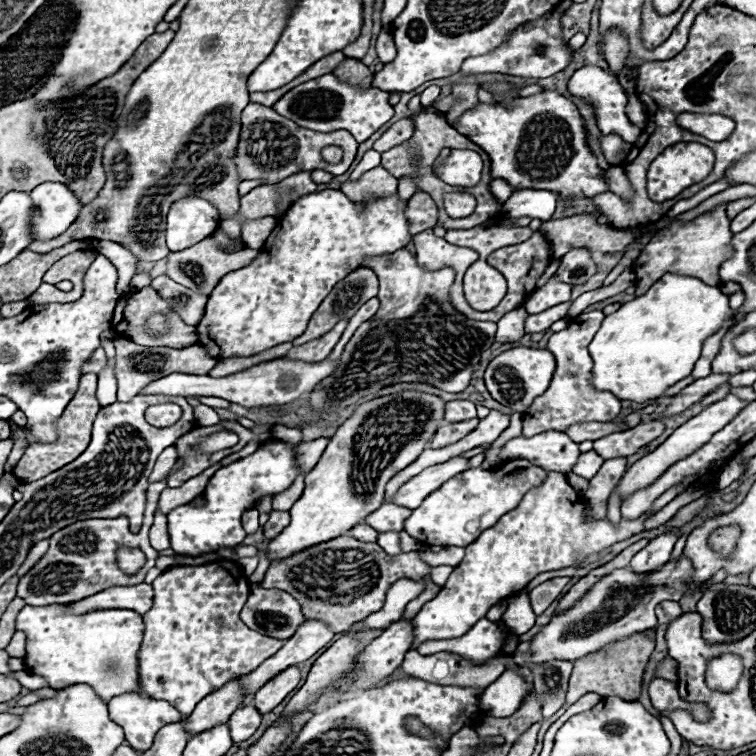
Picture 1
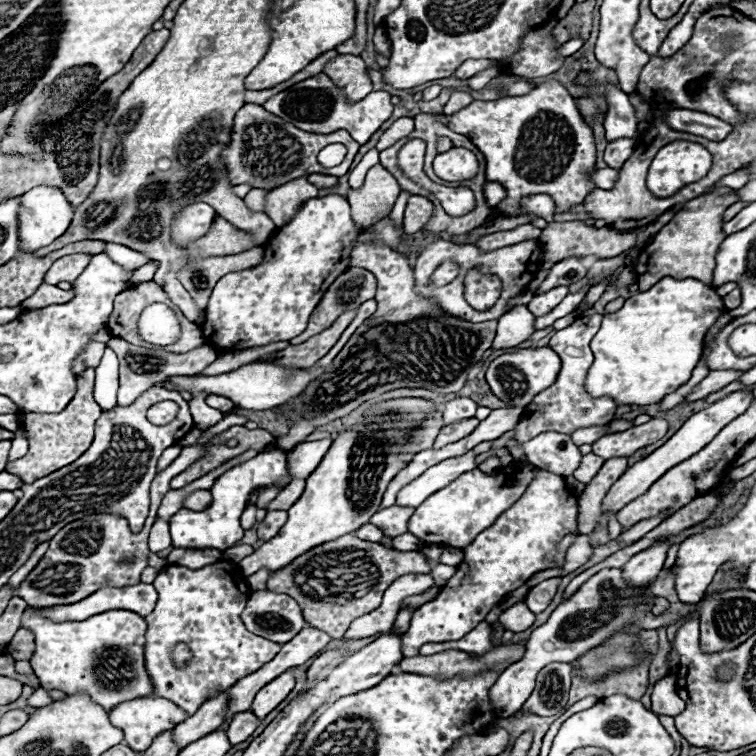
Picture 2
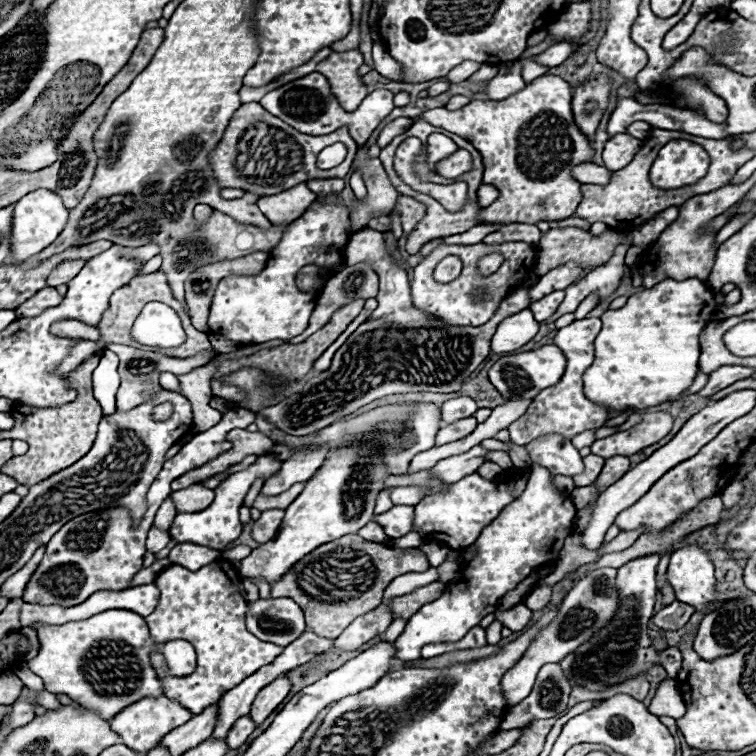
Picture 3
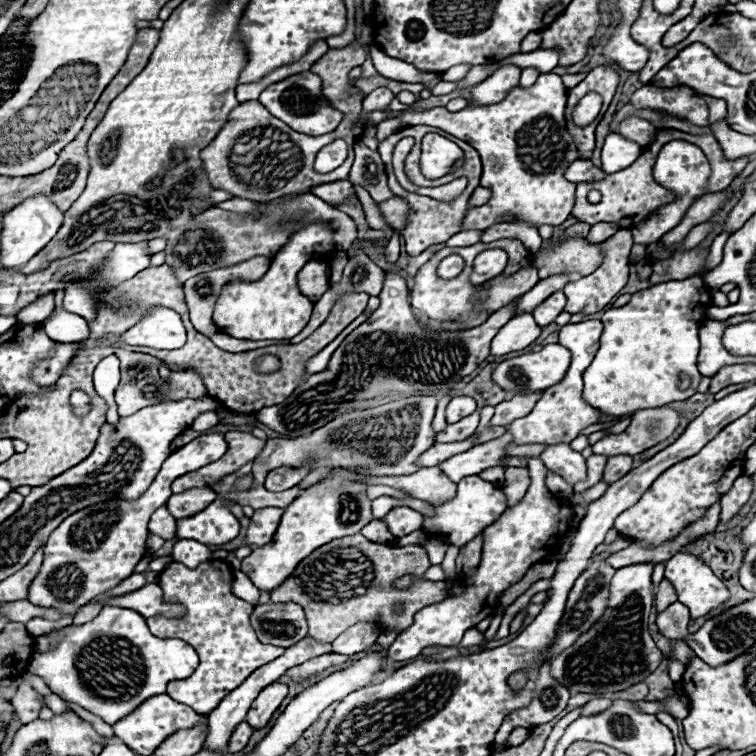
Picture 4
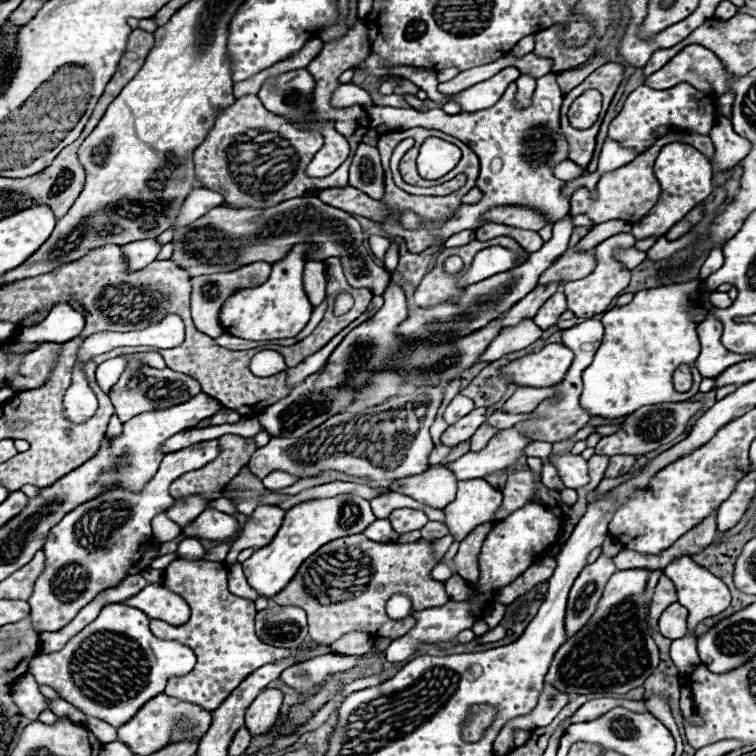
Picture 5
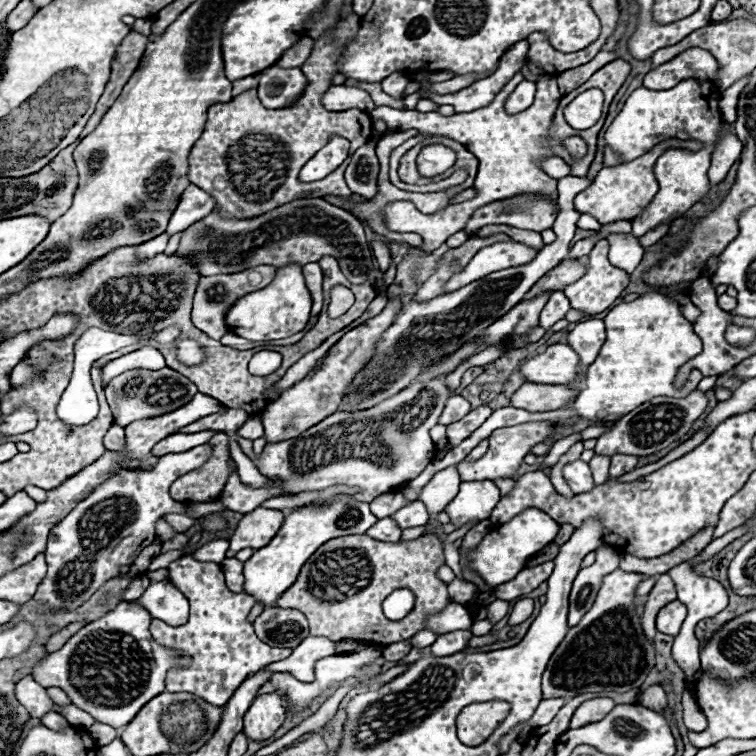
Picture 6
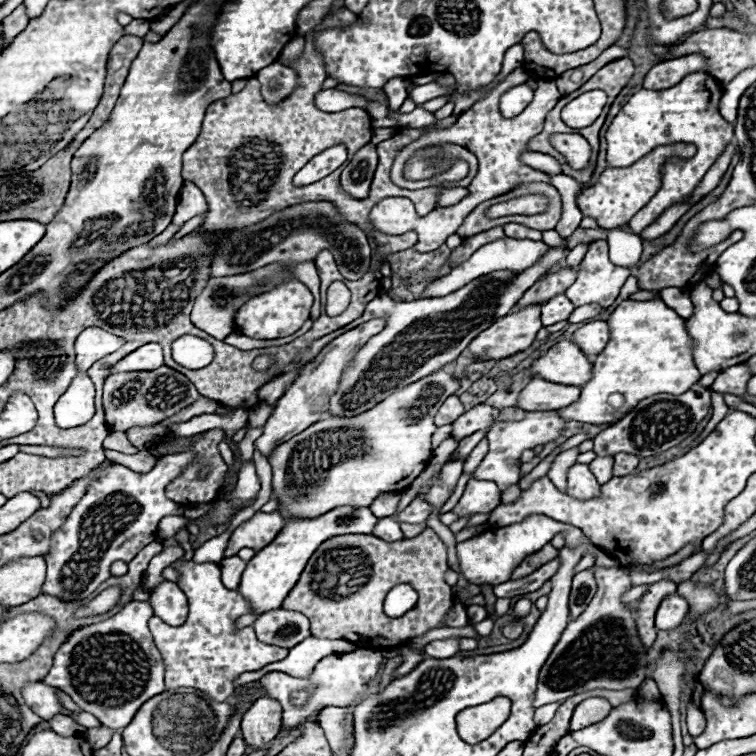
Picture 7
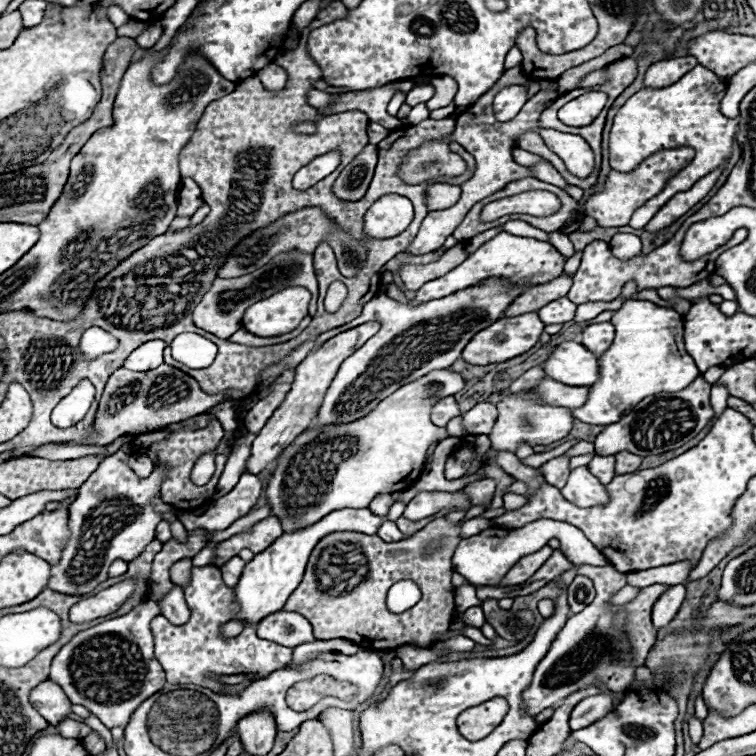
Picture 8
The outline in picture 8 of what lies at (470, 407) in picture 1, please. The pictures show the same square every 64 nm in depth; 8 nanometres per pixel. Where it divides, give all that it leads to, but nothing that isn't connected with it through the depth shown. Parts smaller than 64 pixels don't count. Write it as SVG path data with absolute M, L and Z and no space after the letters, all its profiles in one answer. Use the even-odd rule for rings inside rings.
M446 396L446 398L440 398L434 406L432 406L432 422L436 426L446 426L454 416L458 416L460 410L458 410L458 404L454 400L454 396Z

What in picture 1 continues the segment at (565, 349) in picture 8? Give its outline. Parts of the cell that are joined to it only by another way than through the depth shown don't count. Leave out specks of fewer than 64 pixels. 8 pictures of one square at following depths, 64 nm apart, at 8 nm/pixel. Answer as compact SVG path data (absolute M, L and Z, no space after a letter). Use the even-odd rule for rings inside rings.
M516 346L512 350L498 354L488 364L488 368L484 372L484 380L486 380L488 392L492 394L494 400L498 400L500 404L522 414L532 404L532 400L548 388L554 370L556 370L556 360L554 360L552 352L548 352L546 348L534 350L534 348L526 348L526 346Z

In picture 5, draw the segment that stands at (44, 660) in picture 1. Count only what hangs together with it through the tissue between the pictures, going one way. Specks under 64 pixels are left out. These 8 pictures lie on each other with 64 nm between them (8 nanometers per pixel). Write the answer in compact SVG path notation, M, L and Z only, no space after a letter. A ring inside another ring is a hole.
M120 602L110 604L102 608L94 622L72 636L60 652L38 654L30 662L28 672L38 684L58 690L66 702L80 708L86 716L120 728L144 702L164 692L170 676L184 676L196 664L196 656L190 648L176 640L152 636L148 624L150 618L142 610Z

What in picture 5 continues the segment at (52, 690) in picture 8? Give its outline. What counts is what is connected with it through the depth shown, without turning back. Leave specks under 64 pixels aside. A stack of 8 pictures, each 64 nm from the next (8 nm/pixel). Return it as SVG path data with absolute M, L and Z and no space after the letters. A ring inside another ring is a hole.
M20 678L12 686L12 698L22 710L22 716L28 720L36 720L40 712L44 712L50 704L48 698L42 696L34 678Z

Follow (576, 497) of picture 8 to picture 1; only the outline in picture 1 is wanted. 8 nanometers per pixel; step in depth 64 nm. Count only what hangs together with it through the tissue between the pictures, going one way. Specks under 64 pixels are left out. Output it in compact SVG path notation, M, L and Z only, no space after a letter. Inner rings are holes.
M548 430L532 438L512 438L500 450L500 460L524 458L544 468L546 472L572 472L580 456L578 444L572 442L564 432Z

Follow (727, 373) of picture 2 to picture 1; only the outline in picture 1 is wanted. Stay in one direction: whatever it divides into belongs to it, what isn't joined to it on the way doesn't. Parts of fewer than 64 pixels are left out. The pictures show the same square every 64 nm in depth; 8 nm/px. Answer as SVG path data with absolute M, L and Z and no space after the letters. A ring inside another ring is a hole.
M710 374L706 378L694 380L690 386L686 386L680 394L674 396L672 404L668 406L668 410L662 416L670 416L670 414L684 412L686 408L690 408L692 404L700 402L704 396L708 396L710 392L714 392L718 386L722 386L728 380L730 380L730 374Z

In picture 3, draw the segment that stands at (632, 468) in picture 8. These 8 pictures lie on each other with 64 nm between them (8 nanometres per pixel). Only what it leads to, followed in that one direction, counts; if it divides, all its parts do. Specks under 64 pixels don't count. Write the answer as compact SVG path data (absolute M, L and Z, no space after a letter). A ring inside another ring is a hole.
M612 456L606 460L606 464L594 484L598 486L600 492L604 492L610 484L620 480L620 476L624 476L624 472L628 472L628 468L630 468L630 460L626 456Z

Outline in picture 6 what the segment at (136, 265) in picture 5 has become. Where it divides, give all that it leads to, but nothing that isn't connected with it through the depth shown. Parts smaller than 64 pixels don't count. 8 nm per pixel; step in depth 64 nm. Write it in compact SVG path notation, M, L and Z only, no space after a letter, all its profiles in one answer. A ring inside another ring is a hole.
M164 232L164 234L160 234L160 236L156 236L156 238L152 238L152 240L144 242L144 244L140 244L140 246L136 246L138 258L140 258L140 260L148 260L148 258L152 258L152 256L164 252L168 240L170 240L170 236Z

